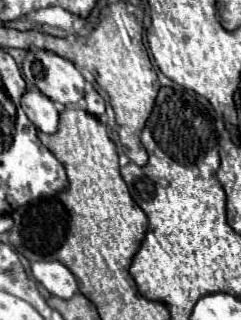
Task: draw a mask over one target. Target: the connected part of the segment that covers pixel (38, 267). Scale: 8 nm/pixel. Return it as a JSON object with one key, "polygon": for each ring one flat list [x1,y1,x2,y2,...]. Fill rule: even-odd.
{"polygon":[[57,260,33,262,31,272,33,272,35,280,41,282,43,288,53,296,71,298,77,292,77,280,75,280,73,272]]}

